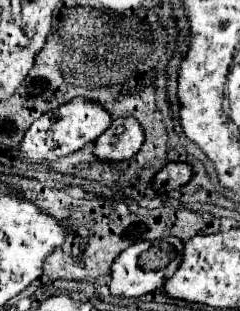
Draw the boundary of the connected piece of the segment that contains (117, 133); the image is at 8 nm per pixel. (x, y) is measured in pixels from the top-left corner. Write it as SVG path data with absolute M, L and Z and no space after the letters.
M119 118L95 140L93 154L101 162L129 160L139 152L143 140L143 128L135 118Z

